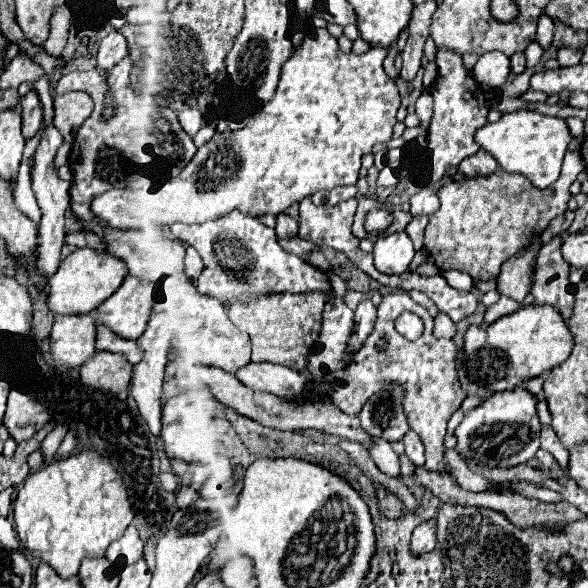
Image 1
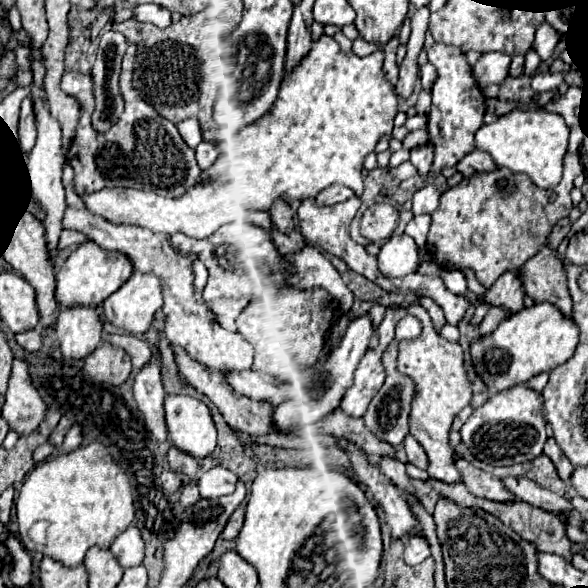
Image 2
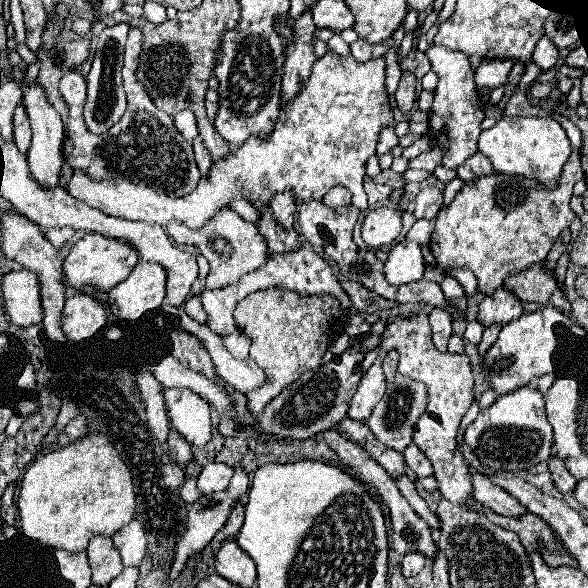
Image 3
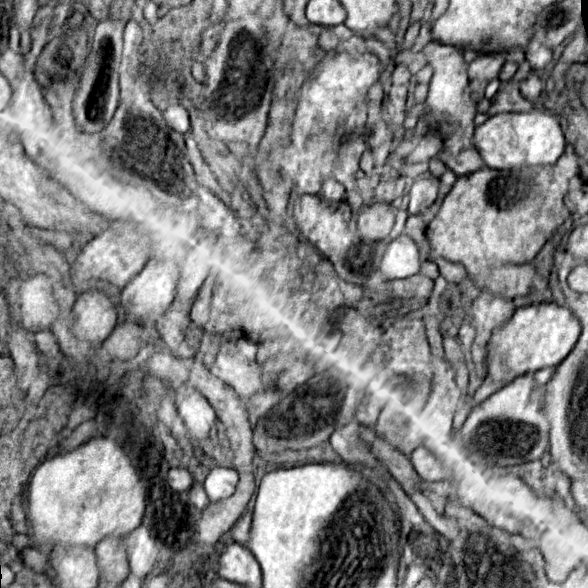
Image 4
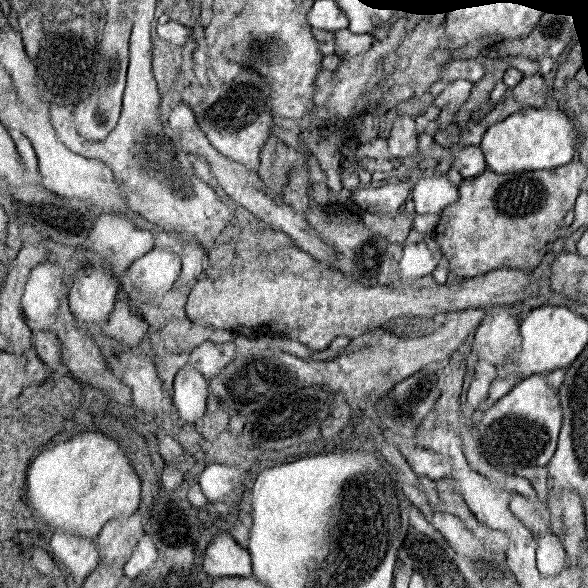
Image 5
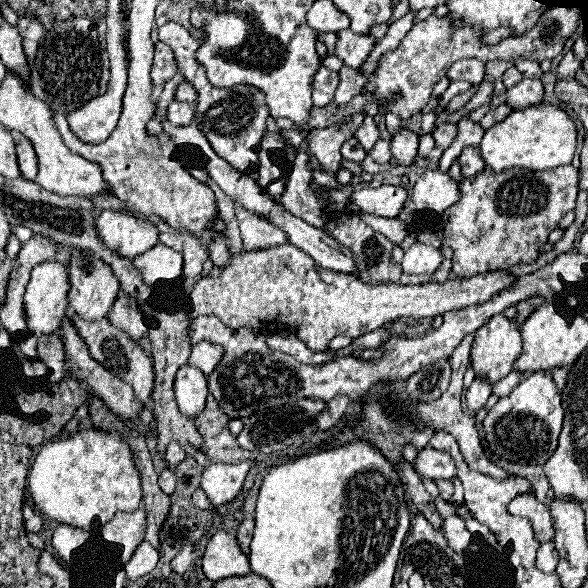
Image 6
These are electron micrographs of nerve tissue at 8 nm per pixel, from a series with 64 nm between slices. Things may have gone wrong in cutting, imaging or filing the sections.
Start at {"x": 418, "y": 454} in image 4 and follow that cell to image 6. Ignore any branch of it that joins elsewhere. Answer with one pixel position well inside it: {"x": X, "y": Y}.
{"x": 432, "y": 464}

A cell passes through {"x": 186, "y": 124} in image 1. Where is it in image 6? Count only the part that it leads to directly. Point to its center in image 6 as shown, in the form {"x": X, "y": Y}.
{"x": 180, "y": 114}

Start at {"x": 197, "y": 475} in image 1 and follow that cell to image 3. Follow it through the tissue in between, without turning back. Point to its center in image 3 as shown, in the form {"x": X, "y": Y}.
{"x": 179, "y": 450}

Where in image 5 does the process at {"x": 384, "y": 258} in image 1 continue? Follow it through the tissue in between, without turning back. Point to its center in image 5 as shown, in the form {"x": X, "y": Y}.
{"x": 417, "y": 261}

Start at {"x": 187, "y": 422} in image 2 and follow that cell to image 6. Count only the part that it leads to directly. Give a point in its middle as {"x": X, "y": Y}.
{"x": 192, "y": 388}

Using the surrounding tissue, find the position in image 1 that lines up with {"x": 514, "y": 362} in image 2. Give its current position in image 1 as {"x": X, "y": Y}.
{"x": 514, "y": 361}

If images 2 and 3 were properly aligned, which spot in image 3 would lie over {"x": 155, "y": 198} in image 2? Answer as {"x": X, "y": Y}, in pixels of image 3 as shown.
{"x": 154, "y": 192}

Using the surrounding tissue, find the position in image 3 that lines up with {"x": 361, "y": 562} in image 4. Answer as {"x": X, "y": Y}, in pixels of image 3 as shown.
{"x": 355, "y": 557}

